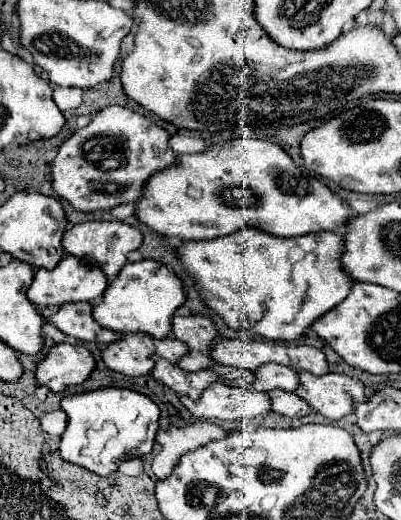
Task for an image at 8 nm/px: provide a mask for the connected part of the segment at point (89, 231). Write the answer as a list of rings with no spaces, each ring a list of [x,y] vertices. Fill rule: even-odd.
[[[87,221],[71,227],[63,235],[65,251],[79,259],[93,259],[97,265],[101,265],[109,281],[113,281],[121,271],[121,267],[127,263],[127,253],[139,249],[141,243],[143,243],[143,233],[137,227],[121,221]]]

